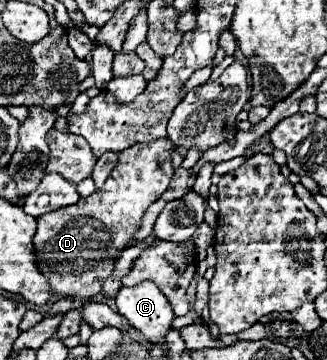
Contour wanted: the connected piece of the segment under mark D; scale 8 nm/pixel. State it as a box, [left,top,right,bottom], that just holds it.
[34,138,174,298]

